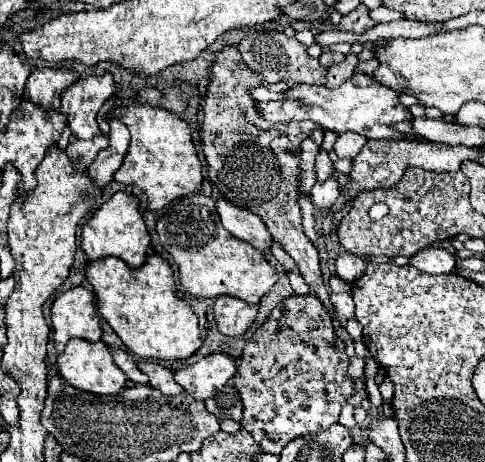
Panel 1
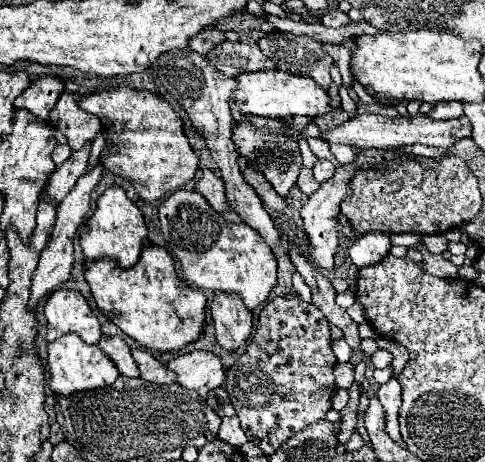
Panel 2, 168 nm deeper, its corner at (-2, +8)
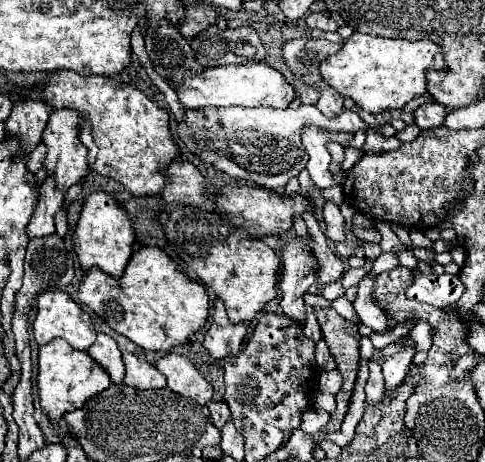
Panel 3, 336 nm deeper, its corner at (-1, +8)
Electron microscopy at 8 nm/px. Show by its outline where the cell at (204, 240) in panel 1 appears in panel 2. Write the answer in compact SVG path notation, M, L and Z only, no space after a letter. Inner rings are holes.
M176 190L160 204L158 218L166 250L182 264L188 284L200 290L238 294L248 310L266 302L276 284L276 258L262 236L250 226L226 222L196 190Z

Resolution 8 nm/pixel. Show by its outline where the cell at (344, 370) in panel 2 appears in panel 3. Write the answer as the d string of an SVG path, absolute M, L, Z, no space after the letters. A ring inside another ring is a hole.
M321 370L319 374L319 390L321 392L329 392L329 394L337 394L341 390L341 384L343 384L343 378L341 378L341 372L335 370Z

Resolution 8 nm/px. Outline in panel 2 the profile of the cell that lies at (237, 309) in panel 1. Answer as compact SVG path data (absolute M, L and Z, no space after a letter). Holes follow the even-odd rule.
M216 292L210 312L214 318L216 342L228 352L242 348L252 332L252 312L242 300L236 294Z

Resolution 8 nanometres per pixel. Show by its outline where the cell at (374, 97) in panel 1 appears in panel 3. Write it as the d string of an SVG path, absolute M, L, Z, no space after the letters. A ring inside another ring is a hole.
M245 64L245 66L217 66L209 68L203 74L193 74L185 78L183 86L169 82L185 108L229 108L229 106L273 106L273 108L289 108L297 98L293 86L285 80L281 72L271 68L269 64Z

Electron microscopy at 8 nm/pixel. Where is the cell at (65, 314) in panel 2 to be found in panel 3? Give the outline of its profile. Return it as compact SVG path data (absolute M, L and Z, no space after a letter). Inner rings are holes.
M61 290L43 292L37 300L39 312L33 324L33 336L39 346L53 338L65 338L75 350L89 350L95 342L95 328L87 312Z

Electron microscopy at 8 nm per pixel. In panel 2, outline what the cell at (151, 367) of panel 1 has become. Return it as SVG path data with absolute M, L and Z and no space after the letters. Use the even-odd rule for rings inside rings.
M134 348L132 350L132 358L136 360L138 368L140 368L140 378L148 380L148 382L156 382L156 384L170 384L176 380L174 372L170 372L164 364L160 364L152 354L148 354L142 348Z

